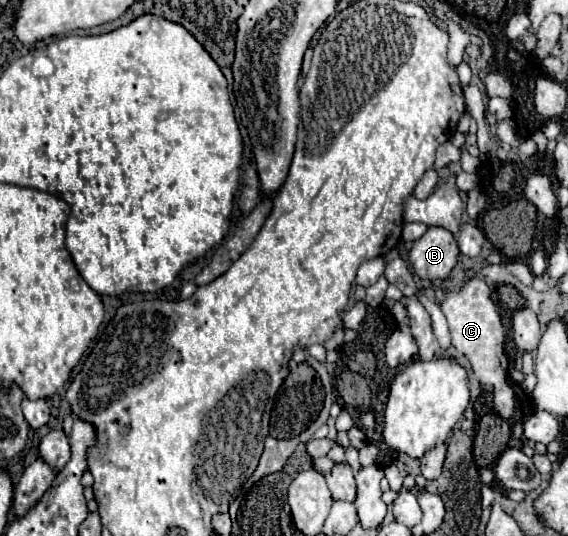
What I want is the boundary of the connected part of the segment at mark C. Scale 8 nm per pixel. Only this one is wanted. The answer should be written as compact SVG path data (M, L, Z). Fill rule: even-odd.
M471 277L463 289L447 295L441 302L441 310L449 323L451 347L455 351L459 351L461 355L465 355L465 359L469 361L473 375L479 383L493 387L495 409L503 419L509 419L515 411L515 397L513 397L513 389L507 381L507 357L503 351L505 329L503 329L497 305L493 303L493 297L491 297L493 289L481 277Z

